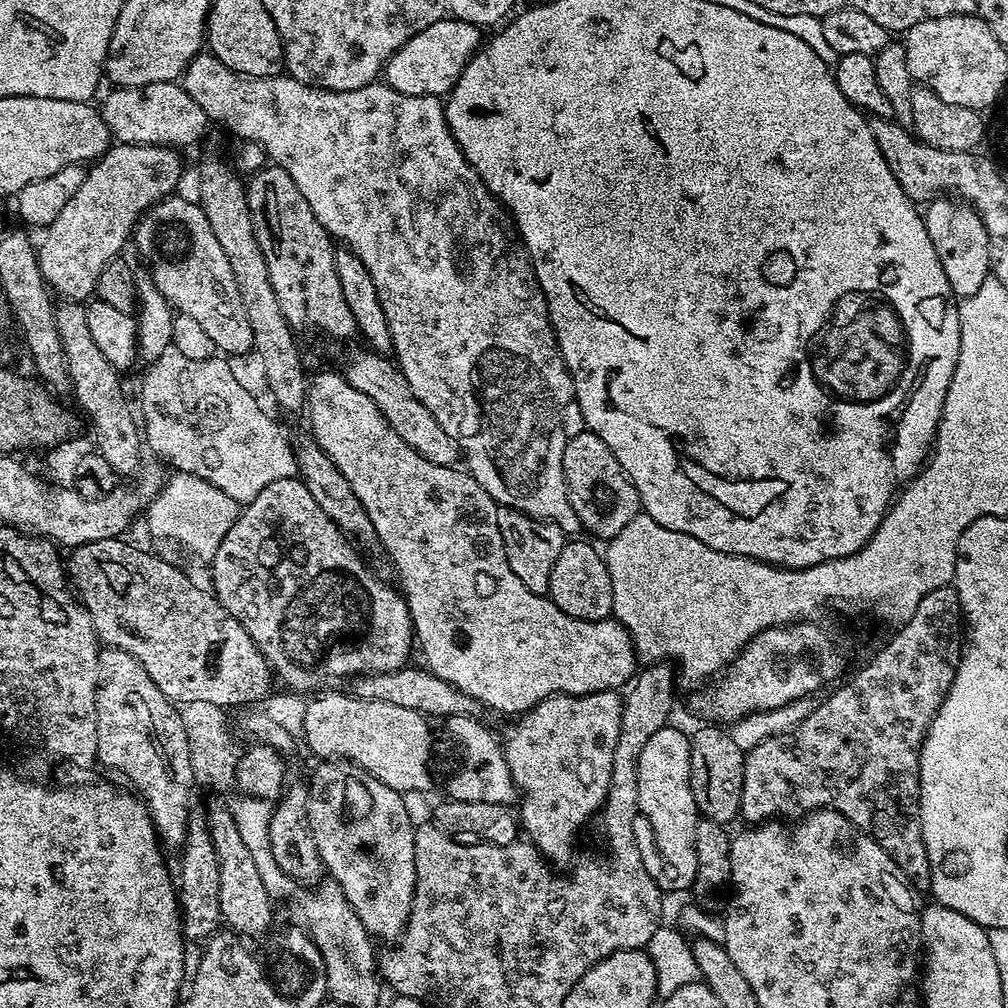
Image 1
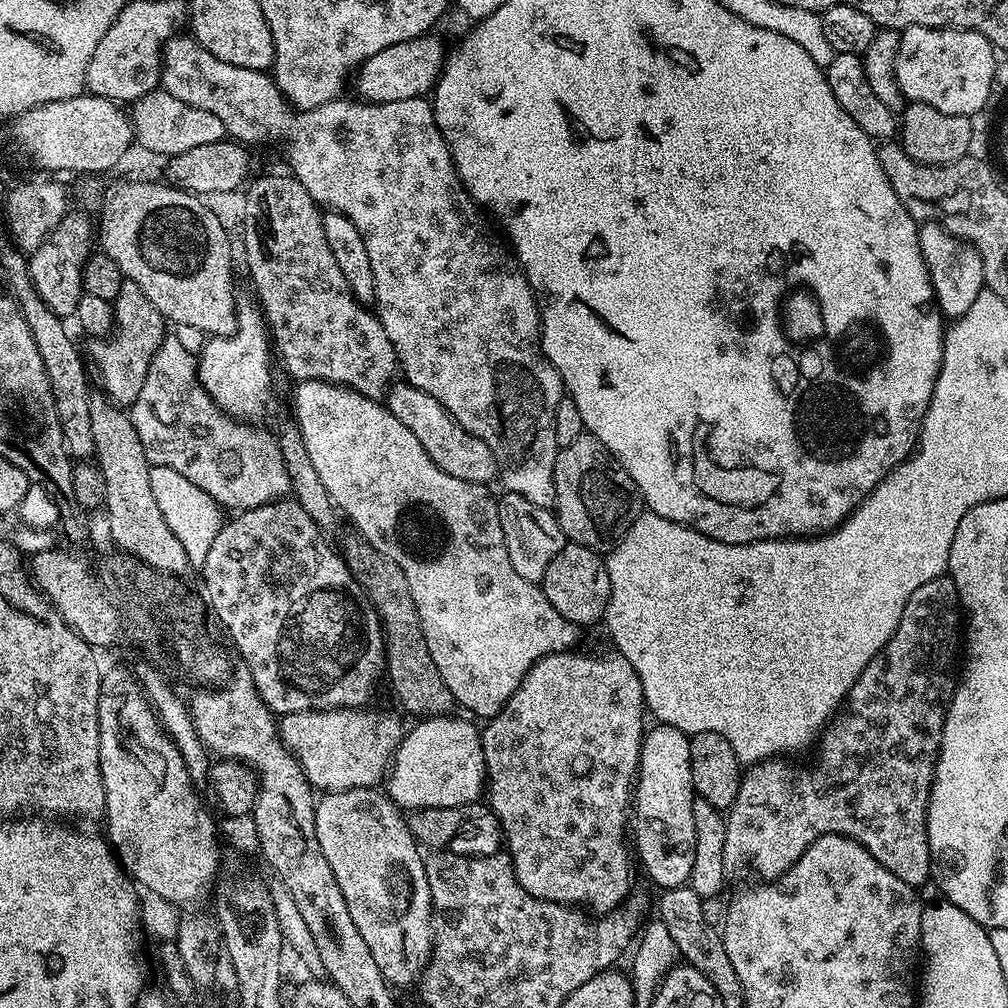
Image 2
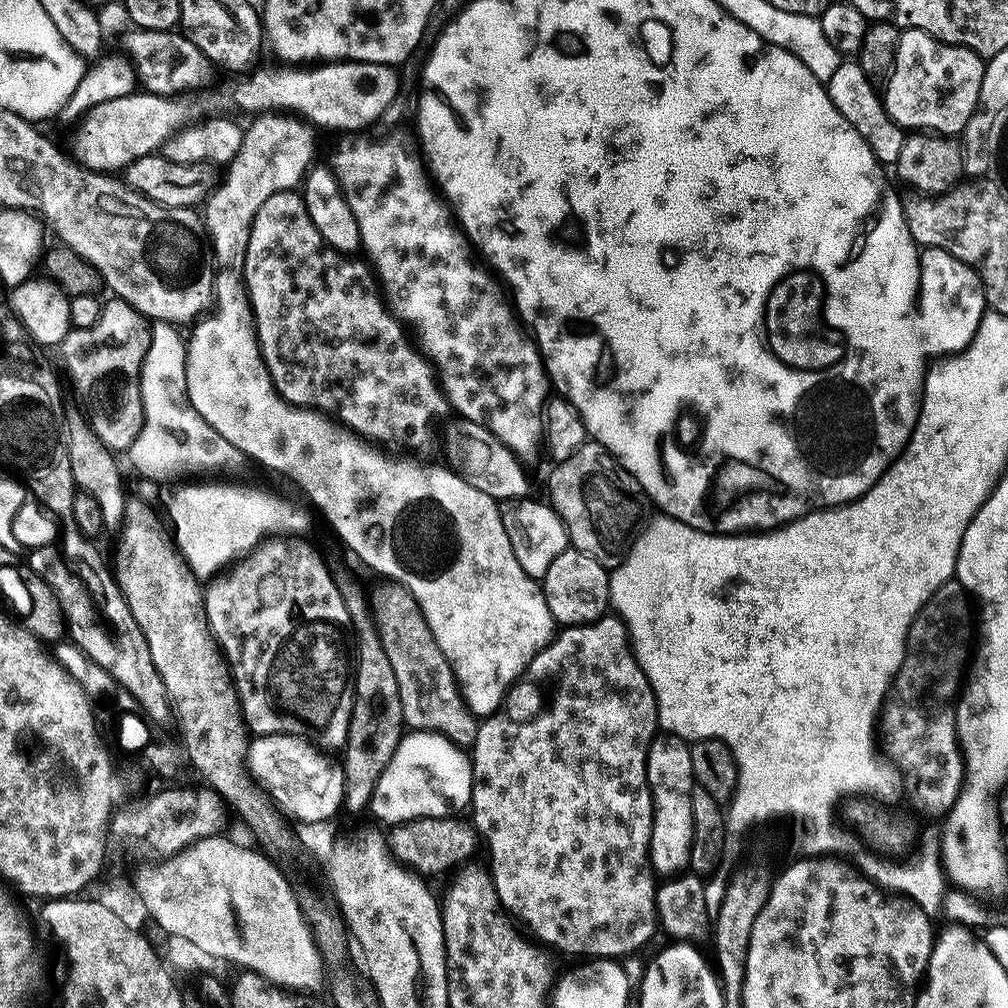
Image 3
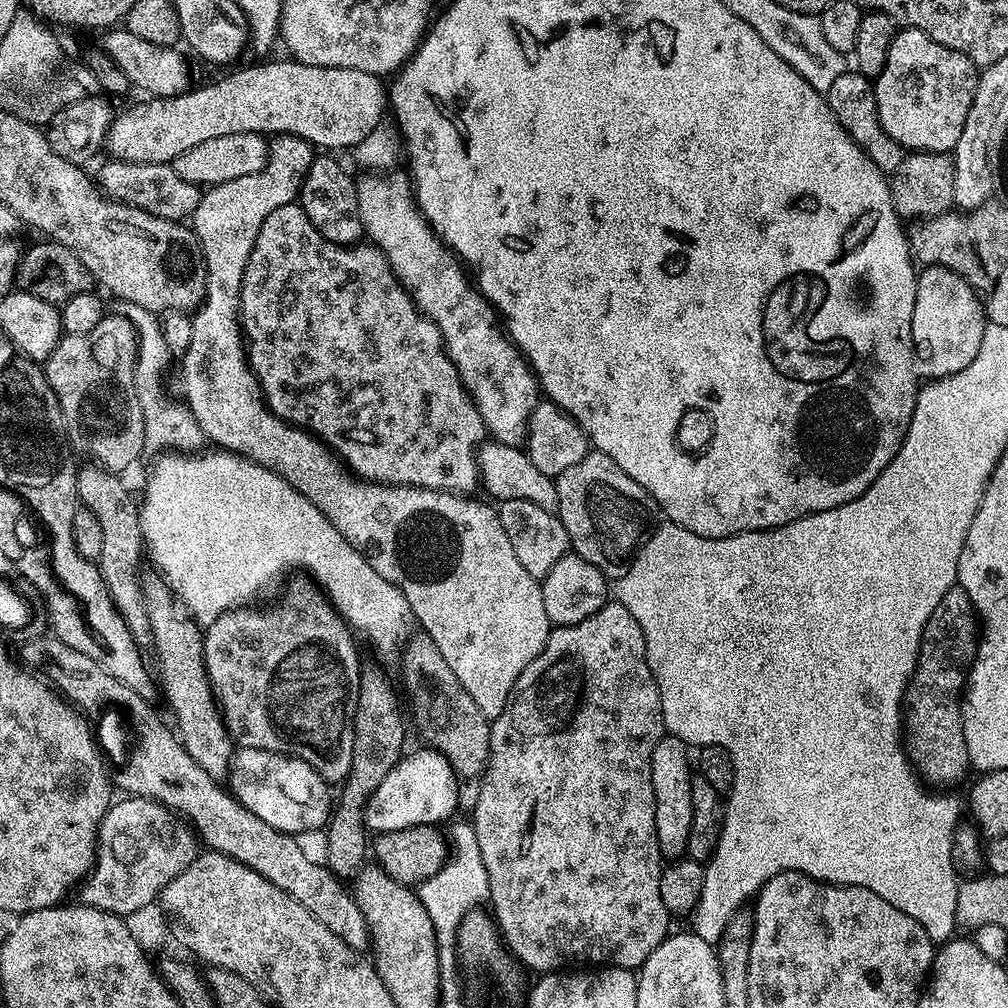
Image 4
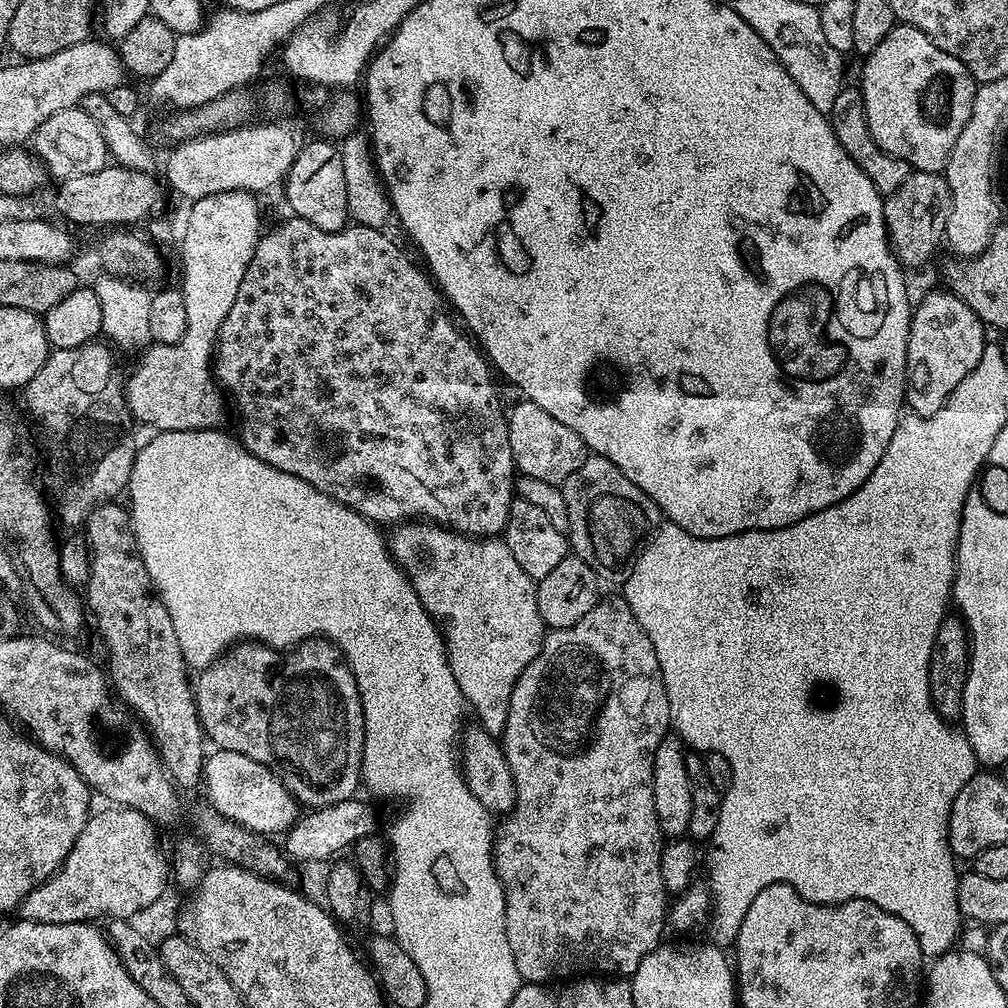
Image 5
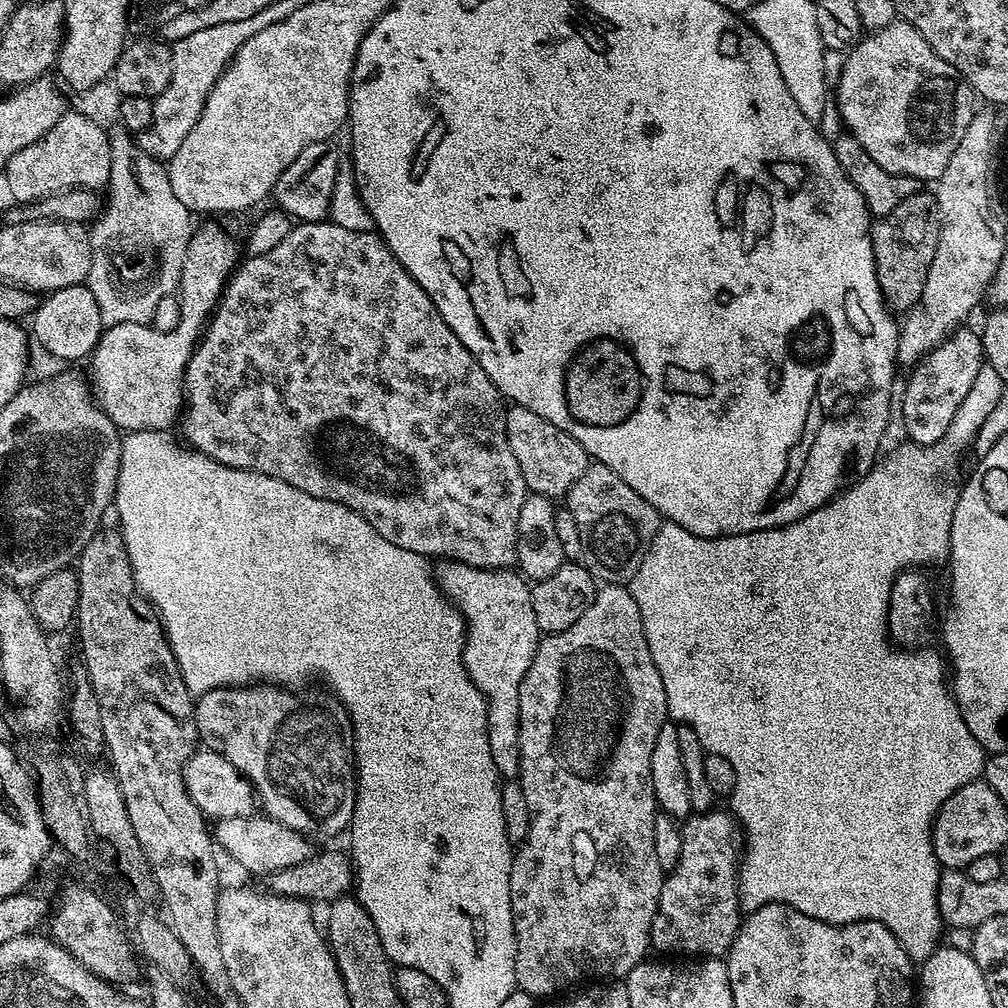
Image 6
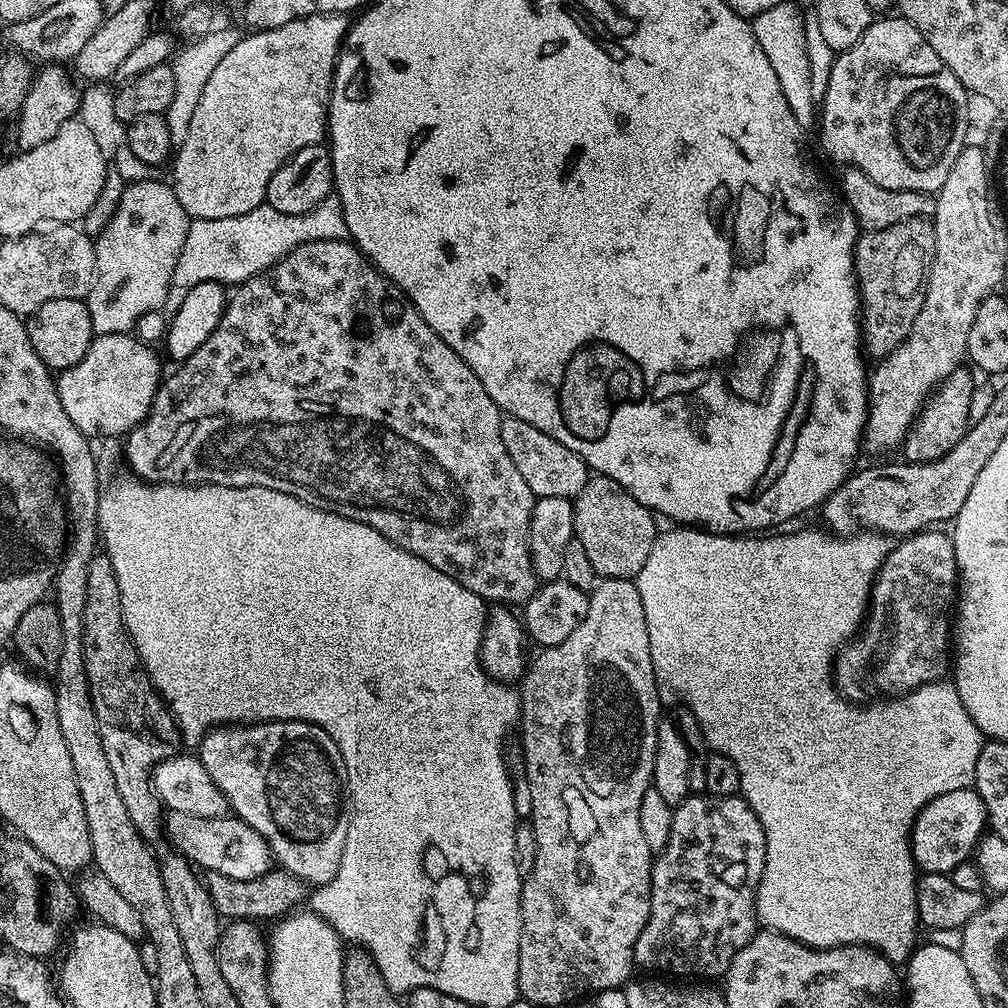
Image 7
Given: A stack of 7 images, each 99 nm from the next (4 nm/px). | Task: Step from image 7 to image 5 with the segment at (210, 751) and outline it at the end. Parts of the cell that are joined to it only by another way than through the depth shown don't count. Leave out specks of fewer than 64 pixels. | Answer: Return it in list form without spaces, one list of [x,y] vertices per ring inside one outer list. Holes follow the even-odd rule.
[[[313,638],[303,640],[295,648],[281,650],[259,642],[240,642],[229,648],[223,656],[217,658],[213,664],[209,664],[197,676],[200,677],[195,677],[194,691],[196,693],[196,709],[200,715],[200,724],[204,727],[205,737],[211,743],[213,740],[213,745],[217,749],[225,748],[226,750],[237,751],[248,756],[248,758],[267,764],[273,770],[279,770],[281,773],[289,772],[294,779],[301,780],[308,788],[296,790],[294,795],[296,800],[308,810],[328,808],[331,804],[353,799],[357,795],[356,787],[359,789],[362,784],[360,767],[364,761],[364,707],[360,701],[360,688],[356,685],[352,668],[337,644],[333,644],[327,638]]]

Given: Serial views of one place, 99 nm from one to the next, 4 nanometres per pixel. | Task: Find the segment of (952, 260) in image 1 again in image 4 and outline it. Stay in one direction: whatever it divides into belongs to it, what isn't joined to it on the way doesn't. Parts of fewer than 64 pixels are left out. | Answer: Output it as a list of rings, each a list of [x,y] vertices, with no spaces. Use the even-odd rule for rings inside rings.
[[[928,266],[916,277],[916,301],[914,302],[914,318],[912,319],[912,346],[914,356],[920,365],[921,377],[939,378],[949,376],[962,370],[978,352],[982,334],[986,327],[986,312],[982,307],[982,300],[976,297],[974,289],[968,285],[969,281],[958,272],[943,266]]]

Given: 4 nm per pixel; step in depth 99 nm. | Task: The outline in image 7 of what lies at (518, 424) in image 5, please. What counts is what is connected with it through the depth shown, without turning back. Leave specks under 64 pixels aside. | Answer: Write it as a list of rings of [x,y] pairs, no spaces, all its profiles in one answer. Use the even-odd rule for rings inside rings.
[[[505,415],[500,421],[500,433],[506,454],[510,454],[514,466],[518,466],[518,474],[522,474],[526,486],[530,486],[533,497],[575,498],[590,479],[590,469],[584,459],[574,454],[574,450],[562,446],[558,438],[550,438],[550,434],[538,430],[538,426]]]

